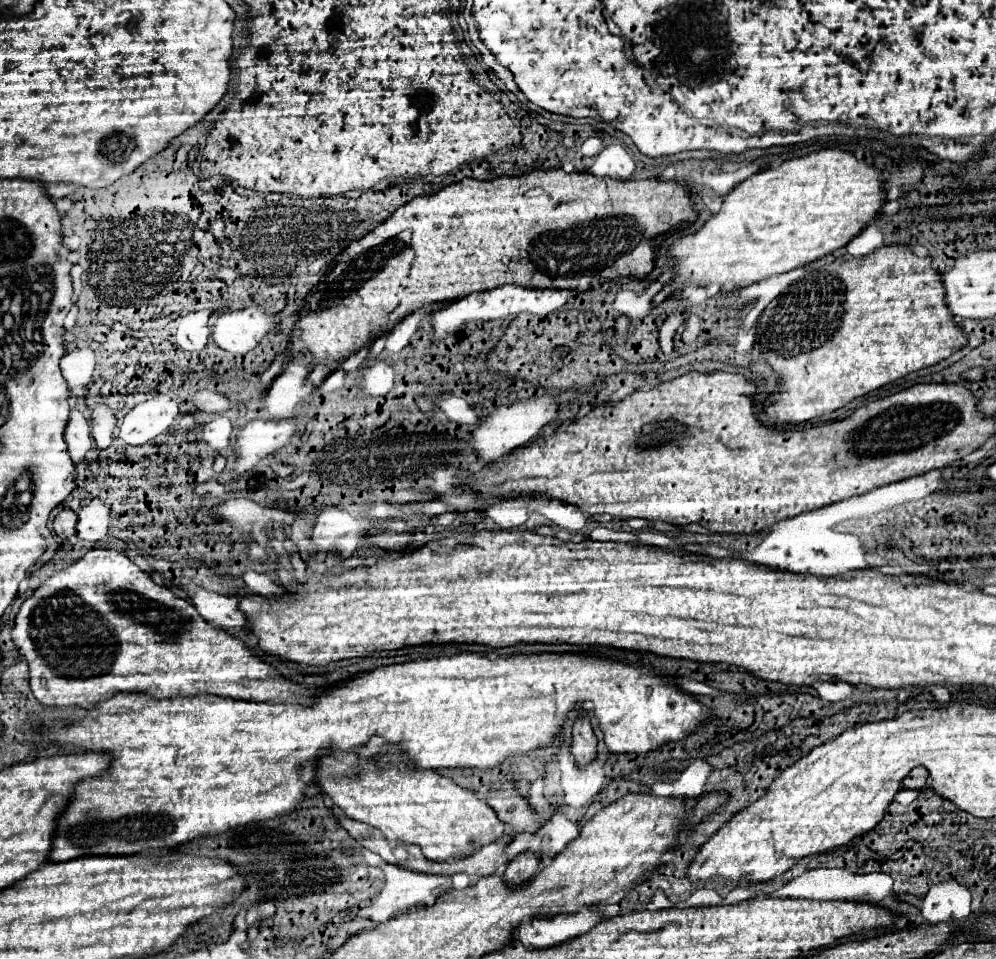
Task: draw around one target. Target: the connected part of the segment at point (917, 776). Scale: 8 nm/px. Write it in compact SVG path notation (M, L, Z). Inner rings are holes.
M915 768L913 772L909 772L905 776L903 786L905 788L911 788L911 790L921 790L927 784L927 778L929 778L929 772L925 768Z

